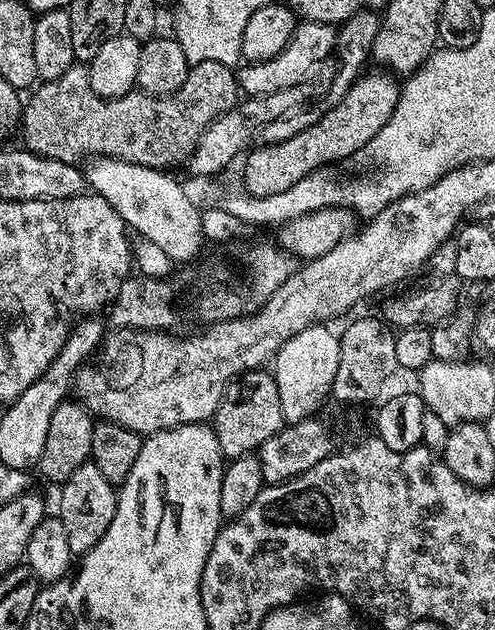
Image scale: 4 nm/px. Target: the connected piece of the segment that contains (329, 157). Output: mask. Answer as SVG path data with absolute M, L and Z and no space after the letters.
M382 69L374 70L378 71L357 79L348 89L344 101L338 101L342 103L336 104L331 111L323 110L319 123L304 129L304 133L296 133L296 137L288 137L288 141L255 146L245 156L246 164L242 167L241 186L246 194L270 197L272 193L282 193L296 185L296 181L308 177L308 173L330 165L326 163L338 163L349 155L350 158L357 156L358 151L364 149L384 125L388 125L388 117L392 117L392 109L396 109L400 90L399 80L393 74Z

